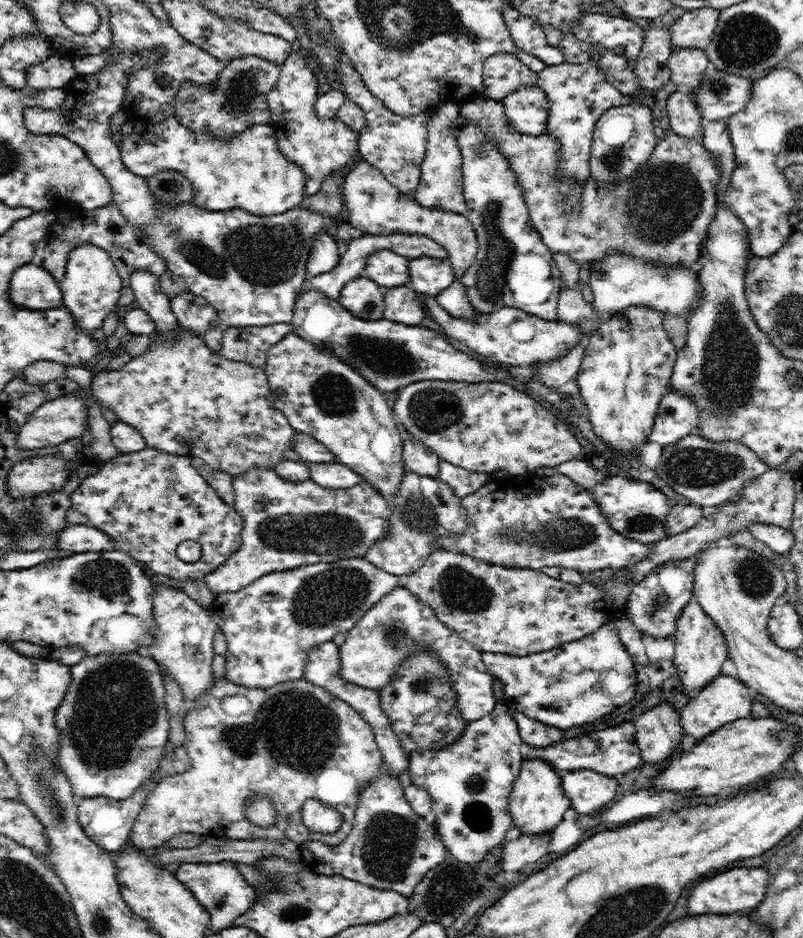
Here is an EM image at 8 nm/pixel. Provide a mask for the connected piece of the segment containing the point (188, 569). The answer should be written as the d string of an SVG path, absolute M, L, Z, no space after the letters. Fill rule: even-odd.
M144 447L139 451L121 453L120 455L105 461L96 474L85 478L82 481L82 484L80 484L73 493L70 493L70 502L72 508L75 508L78 512L87 516L90 524L104 532L104 534L115 542L116 550L128 553L136 561L140 561L140 564L151 574L156 573L165 575L176 580L182 580L185 583L186 581L205 580L208 574L216 571L218 566L222 566L224 562L231 557L231 554L235 553L236 550L240 548L241 530L243 529L244 524L243 517L240 516L239 512L236 512L234 505L229 505L224 502L215 491L215 488L210 486L210 484L202 478L202 475L196 470L196 468L194 468L191 457L165 453L163 450L150 447ZM188 539L198 542L201 546L202 557L198 562L182 562L182 560L176 555L175 550L178 548L178 545Z

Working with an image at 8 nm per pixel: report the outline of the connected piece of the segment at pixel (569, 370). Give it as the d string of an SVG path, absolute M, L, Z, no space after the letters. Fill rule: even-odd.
M576 344L574 348L566 350L564 357L555 359L550 363L538 363L534 367L537 369L537 380L548 387L562 386L568 380L576 379L580 370L582 360L584 360L585 346Z

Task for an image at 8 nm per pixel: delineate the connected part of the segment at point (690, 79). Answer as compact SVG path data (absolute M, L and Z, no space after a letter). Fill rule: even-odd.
M673 48L667 65L671 70L671 79L684 89L695 100L695 93L704 77L709 63L709 56L705 50L699 48Z

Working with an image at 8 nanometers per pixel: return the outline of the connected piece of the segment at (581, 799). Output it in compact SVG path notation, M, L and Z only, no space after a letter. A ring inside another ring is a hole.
M592 769L570 770L561 773L562 789L564 795L568 797L571 802L571 807L578 814L599 814L602 812L604 806L610 806L612 800L618 798L618 782L614 778L608 778L605 774L600 774Z

